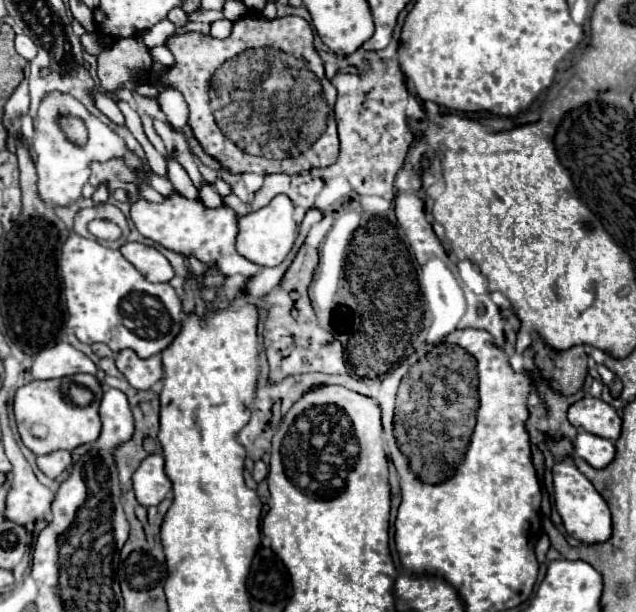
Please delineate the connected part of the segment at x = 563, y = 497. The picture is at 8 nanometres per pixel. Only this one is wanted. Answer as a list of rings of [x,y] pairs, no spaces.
[[[556,464],[554,472],[554,494],[556,494],[556,508],[562,516],[564,528],[568,536],[584,542],[584,544],[602,544],[610,540],[612,534],[612,514],[606,500],[596,492],[592,482],[574,466],[574,464]]]

